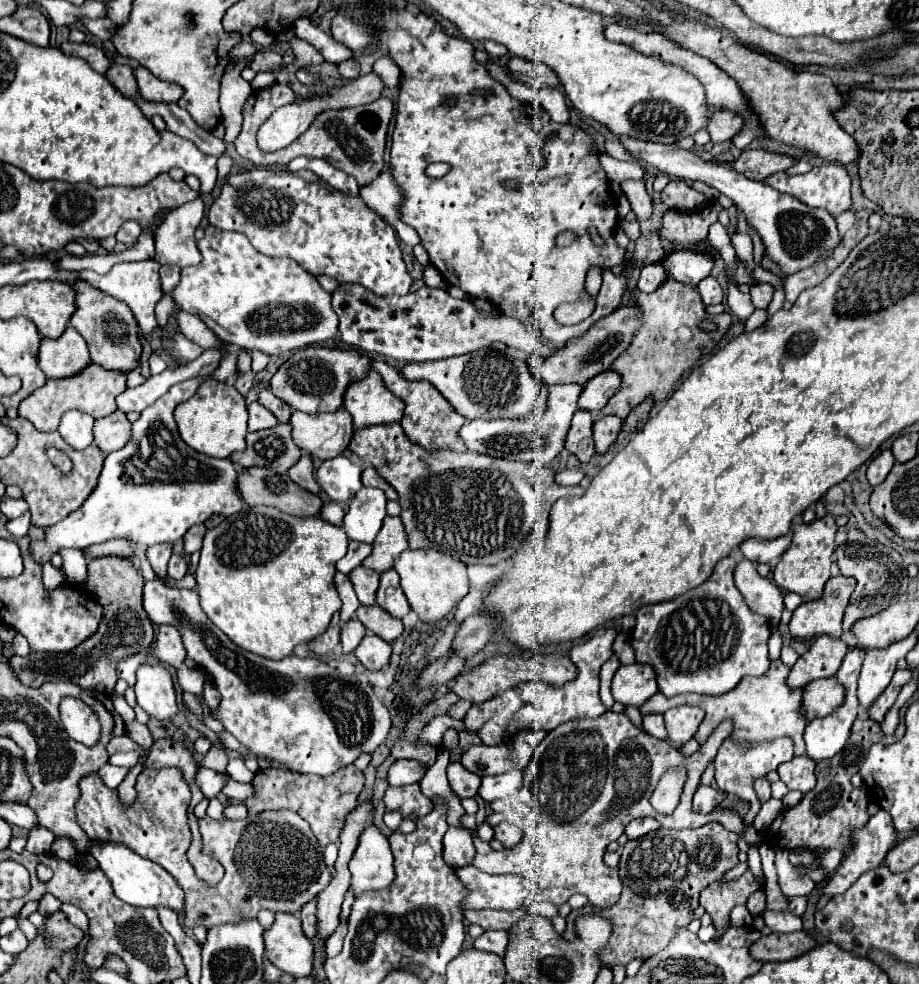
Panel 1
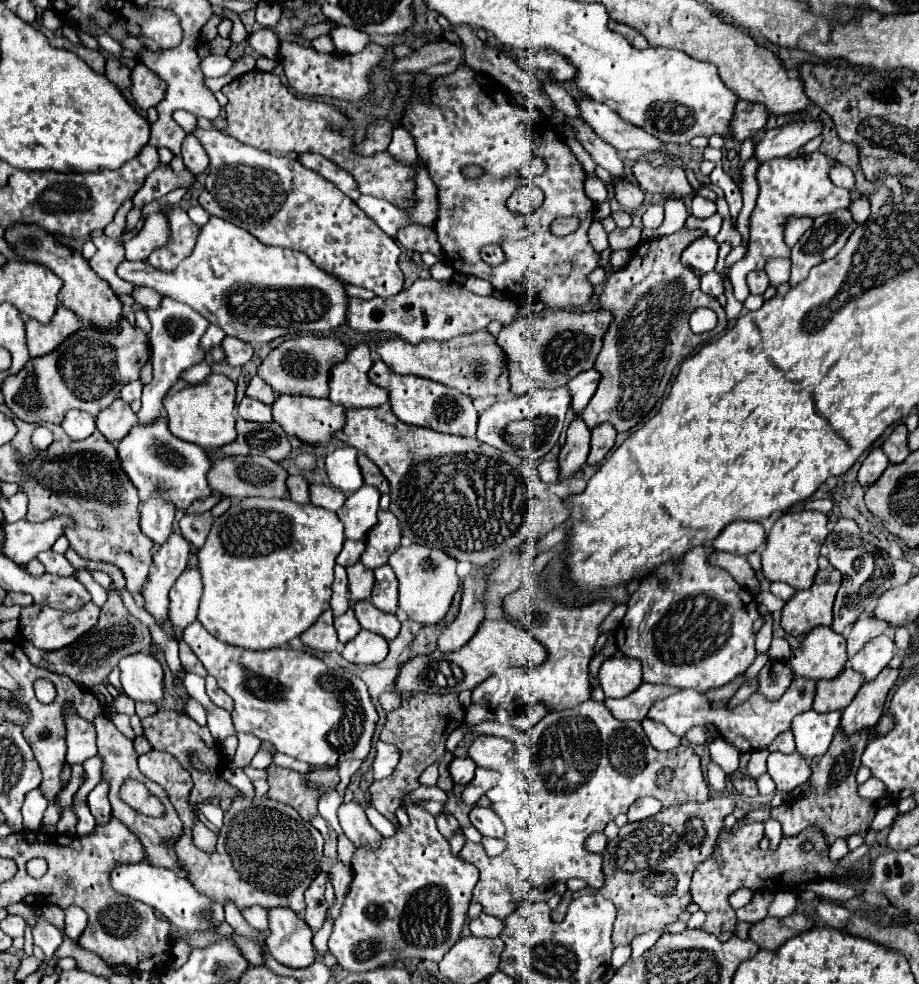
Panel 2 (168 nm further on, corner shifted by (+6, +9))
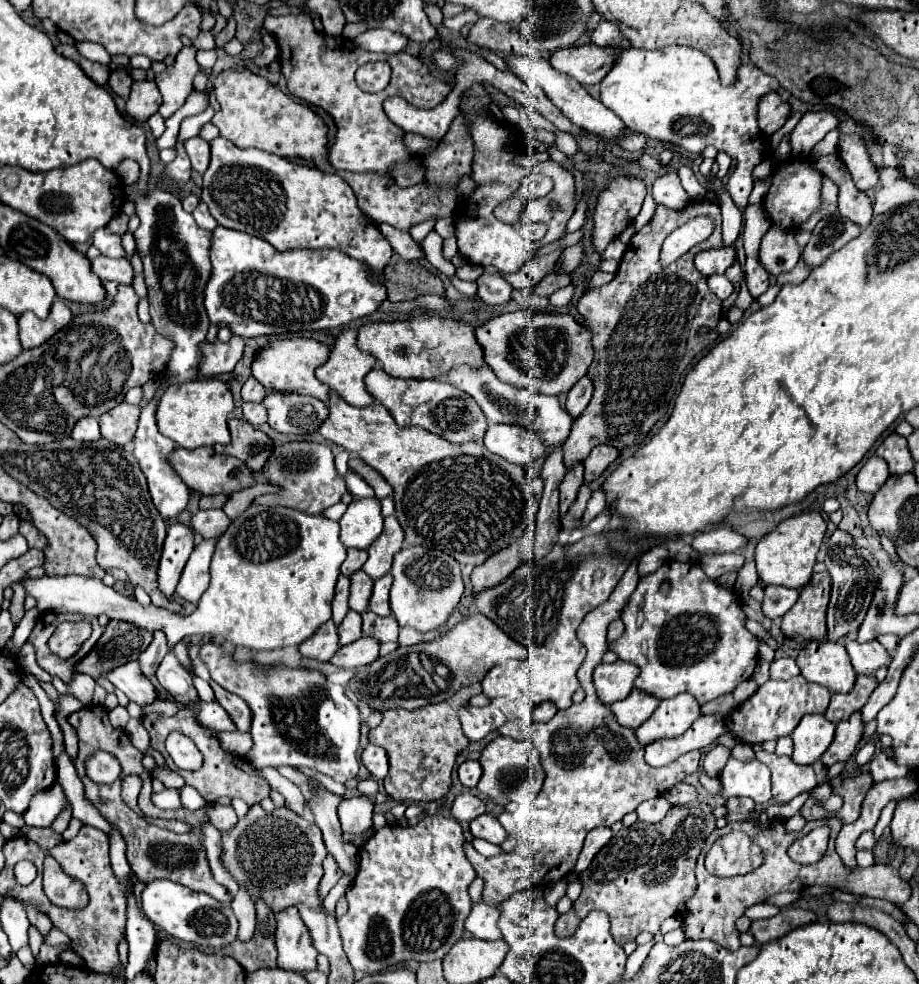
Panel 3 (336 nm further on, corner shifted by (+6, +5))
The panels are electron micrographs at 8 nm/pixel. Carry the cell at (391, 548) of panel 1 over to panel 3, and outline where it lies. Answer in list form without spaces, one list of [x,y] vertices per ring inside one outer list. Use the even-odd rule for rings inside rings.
[[[395,516],[385,518],[385,528],[379,540],[375,540],[375,544],[367,548],[369,560],[365,562],[363,572],[367,572],[373,580],[379,580],[381,576],[385,576],[391,570],[393,554],[401,550],[401,544],[403,544],[403,528],[399,526],[397,518]]]

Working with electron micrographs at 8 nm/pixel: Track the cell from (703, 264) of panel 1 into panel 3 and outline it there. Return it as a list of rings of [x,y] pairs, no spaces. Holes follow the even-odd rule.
[[[723,246],[719,250],[705,250],[699,252],[695,256],[695,268],[703,274],[703,276],[711,276],[711,274],[725,274],[725,270],[729,266],[733,266],[737,260],[737,252],[735,246]]]

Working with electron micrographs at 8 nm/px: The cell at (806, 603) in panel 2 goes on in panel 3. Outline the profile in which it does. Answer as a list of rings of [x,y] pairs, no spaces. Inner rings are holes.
[[[827,572],[813,574],[811,580],[803,586],[795,608],[783,616],[781,630],[787,638],[795,642],[811,642],[825,640],[825,610],[829,604],[831,578]]]

